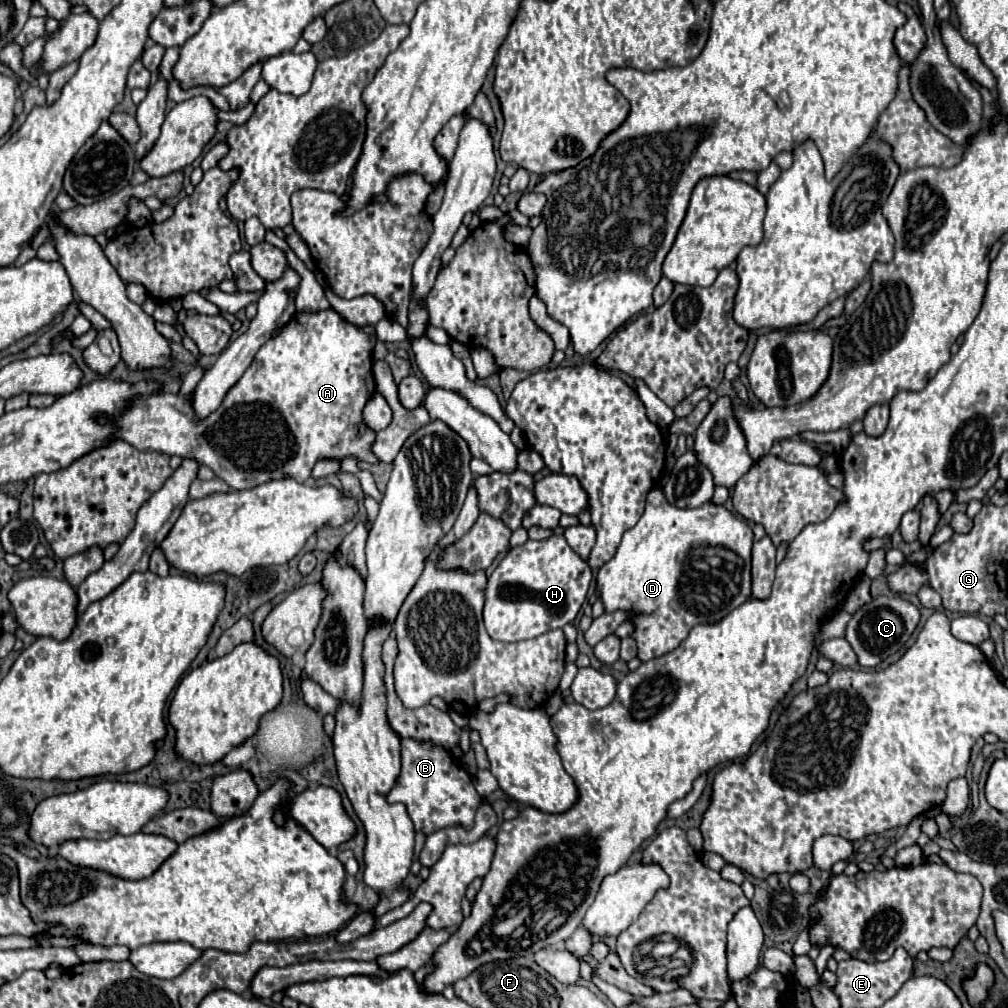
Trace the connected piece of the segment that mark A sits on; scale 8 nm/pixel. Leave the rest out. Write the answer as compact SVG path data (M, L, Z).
M327 308L327 310L321 310L321 312L297 312L281 328L281 332L275 338L267 340L263 344L263 348L259 348L259 352L255 354L251 366L245 370L245 374L239 378L239 382L229 388L229 392L225 394L221 406L215 412L211 412L207 418L197 418L195 416L195 410L193 410L193 404L191 404L191 394L185 394L185 396L183 394L159 394L159 396L151 396L151 400L147 400L147 404L135 404L135 408L131 408L131 412L123 412L123 416L117 416L115 424L119 424L119 438L133 444L141 452L163 452L167 456L197 460L199 466L209 466L217 474L217 478L223 478L229 484L229 488L233 488L233 490L249 490L249 488L255 488L255 486L259 486L263 482L281 480L281 478L287 478L287 476L293 478L293 480L305 482L305 480L309 480L315 462L321 460L321 458L343 460L345 456L357 456L363 462L375 464L375 462L379 462L377 456L371 452L375 432L369 430L363 424L363 416L361 416L363 404L367 404L367 400L375 392L375 380L373 380L373 372L371 372L375 342L377 342L377 338L375 338L375 332L373 332L371 324L367 324L367 326L351 324L345 318L341 318L333 308Z

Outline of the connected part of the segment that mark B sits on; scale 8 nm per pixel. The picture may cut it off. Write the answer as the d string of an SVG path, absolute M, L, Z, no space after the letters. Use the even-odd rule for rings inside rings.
M401 740L401 774L399 774L399 784L391 790L391 796L387 800L393 802L403 802L407 804L407 812L415 824L417 832L437 832L439 828L445 826L455 826L463 824L465 828L471 828L475 810L481 804L481 796L477 794L473 786L473 778L449 756L439 746L433 744L423 744L417 740Z

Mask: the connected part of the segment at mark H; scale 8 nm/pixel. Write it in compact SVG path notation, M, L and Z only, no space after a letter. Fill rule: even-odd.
M551 536L549 540L533 542L527 540L523 546L511 548L507 556L499 562L495 572L491 574L485 590L485 628L493 640L501 642L519 642L541 636L553 628L563 628L565 624L573 622L579 614L587 592L591 586L591 568L585 560L581 560L563 536Z

